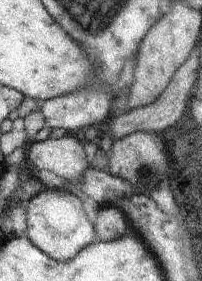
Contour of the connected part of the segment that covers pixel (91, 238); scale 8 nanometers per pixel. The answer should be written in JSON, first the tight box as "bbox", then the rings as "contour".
{"bbox":[26,188,97,263],"contour":[[[65,188],[42,189],[27,203],[26,217],[28,237],[32,243],[55,260],[66,263],[97,241],[96,228],[90,223],[82,201]]]}

